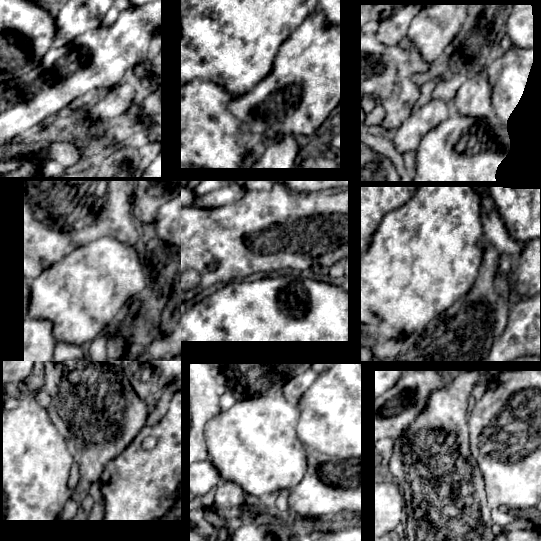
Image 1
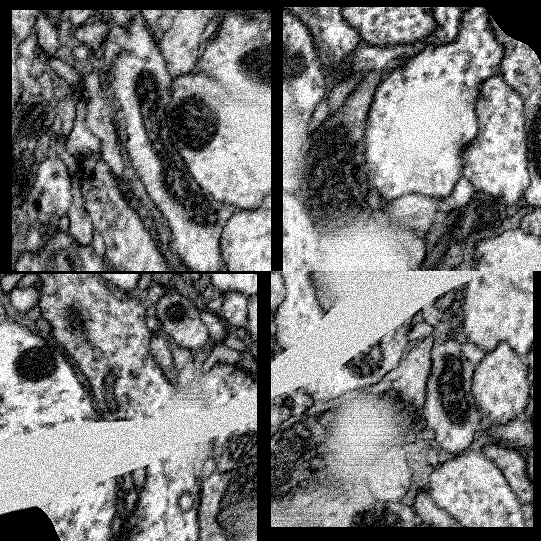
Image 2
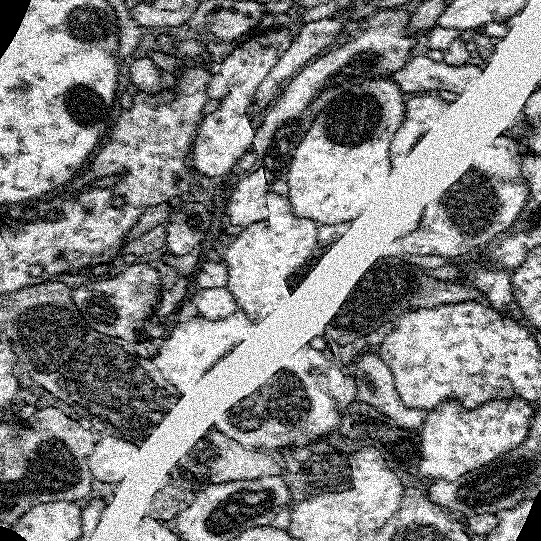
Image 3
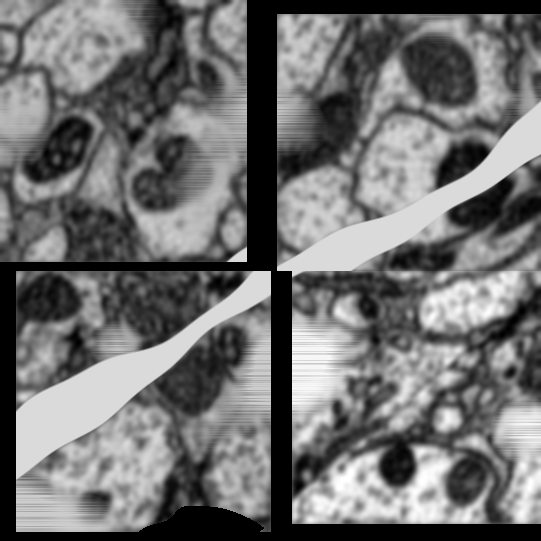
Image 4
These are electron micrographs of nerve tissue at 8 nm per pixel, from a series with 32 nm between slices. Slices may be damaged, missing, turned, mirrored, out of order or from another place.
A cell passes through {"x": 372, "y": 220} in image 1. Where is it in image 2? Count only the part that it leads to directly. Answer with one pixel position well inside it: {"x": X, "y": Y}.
{"x": 494, "y": 164}

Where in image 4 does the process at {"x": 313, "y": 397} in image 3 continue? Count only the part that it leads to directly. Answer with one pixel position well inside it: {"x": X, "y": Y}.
{"x": 176, "y": 183}

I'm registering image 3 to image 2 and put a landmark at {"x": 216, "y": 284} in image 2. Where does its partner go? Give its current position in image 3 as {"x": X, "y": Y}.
{"x": 227, "y": 251}

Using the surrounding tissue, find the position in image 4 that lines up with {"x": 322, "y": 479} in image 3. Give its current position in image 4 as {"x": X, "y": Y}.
{"x": 117, "y": 89}

